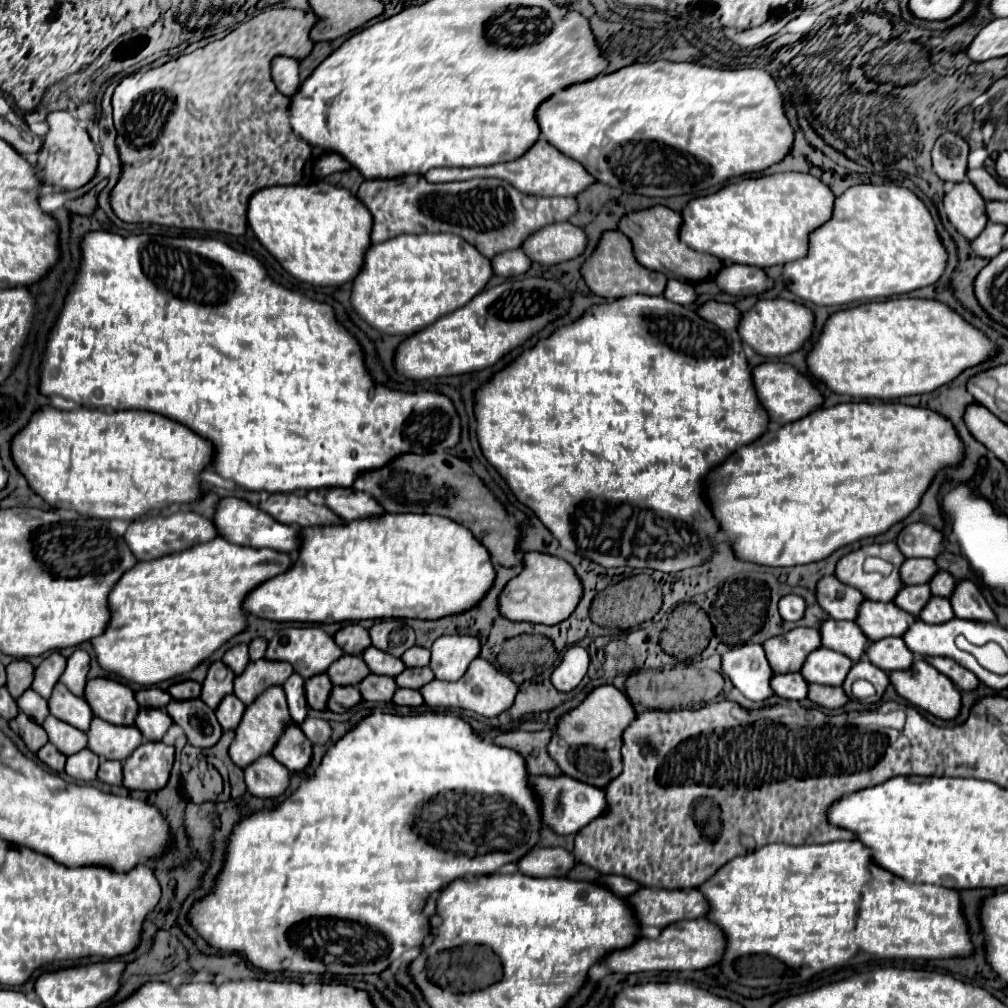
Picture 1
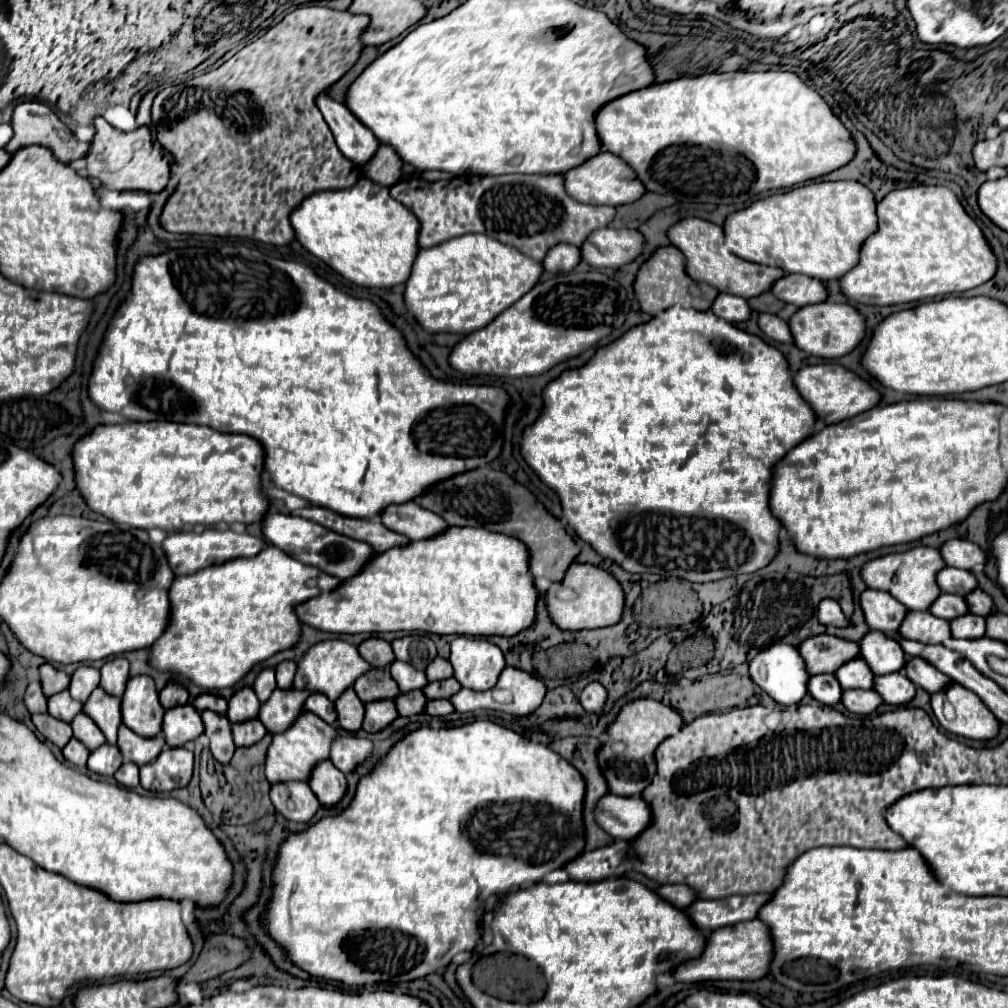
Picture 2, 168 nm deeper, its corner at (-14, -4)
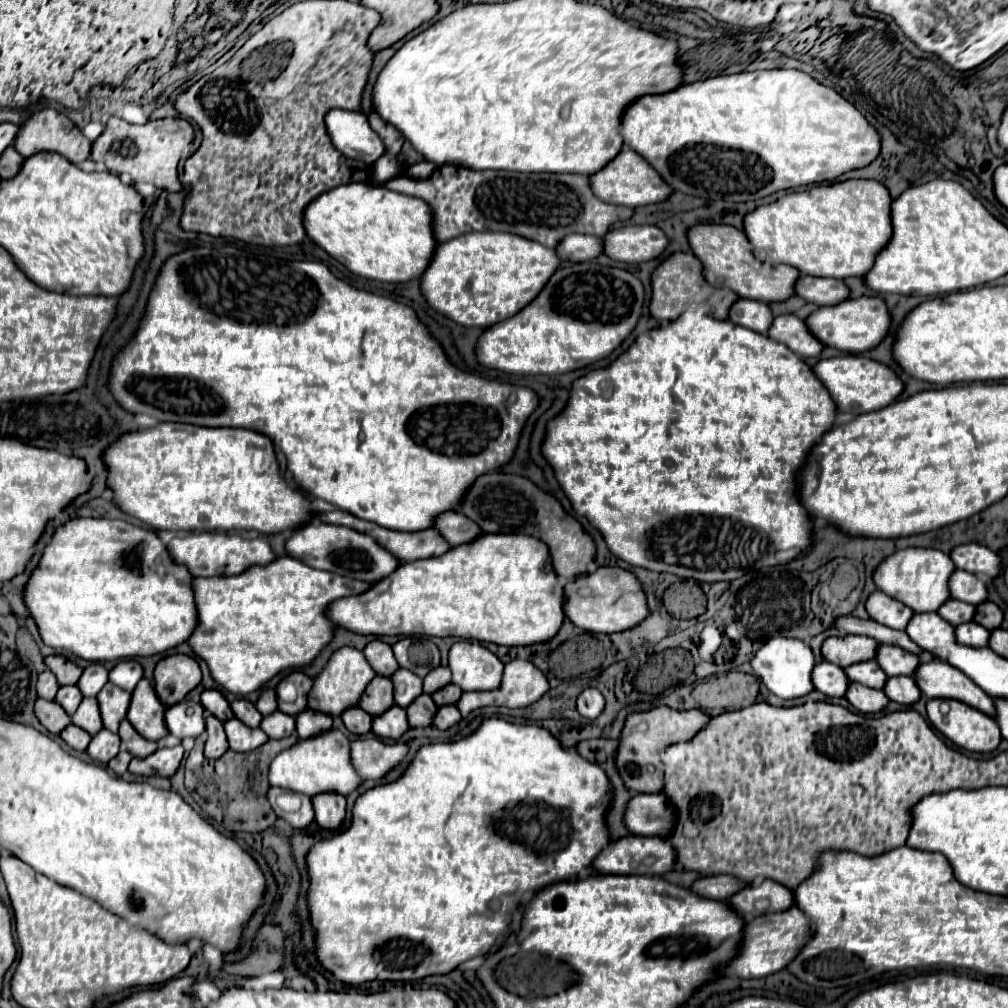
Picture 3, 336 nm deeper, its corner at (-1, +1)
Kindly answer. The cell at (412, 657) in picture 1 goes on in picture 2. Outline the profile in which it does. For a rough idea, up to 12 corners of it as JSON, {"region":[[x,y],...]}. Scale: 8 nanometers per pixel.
{"region":[[436,659],[428,665],[428,681],[450,679],[450,661]]}

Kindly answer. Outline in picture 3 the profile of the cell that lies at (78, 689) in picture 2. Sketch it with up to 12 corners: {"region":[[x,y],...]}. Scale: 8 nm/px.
{"region":[[89,664],[75,686],[91,698],[107,682],[107,668]]}

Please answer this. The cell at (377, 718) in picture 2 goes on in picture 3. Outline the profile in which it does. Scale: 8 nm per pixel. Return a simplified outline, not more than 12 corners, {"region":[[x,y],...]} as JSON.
{"region":[[397,704],[371,720],[371,732],[399,738],[409,728]]}

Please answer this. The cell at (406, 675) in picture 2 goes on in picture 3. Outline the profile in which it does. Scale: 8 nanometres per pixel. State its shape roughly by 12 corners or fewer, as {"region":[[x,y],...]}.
{"region":[[405,668],[391,676],[395,704],[409,706],[423,680]]}

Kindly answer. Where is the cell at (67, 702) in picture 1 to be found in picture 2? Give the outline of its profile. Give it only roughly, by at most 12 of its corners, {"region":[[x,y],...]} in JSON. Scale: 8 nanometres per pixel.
{"region":[[100,687],[84,703],[108,743],[122,725],[122,699]]}

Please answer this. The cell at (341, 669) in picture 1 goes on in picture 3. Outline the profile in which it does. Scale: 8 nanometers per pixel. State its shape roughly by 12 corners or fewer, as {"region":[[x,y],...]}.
{"region":[[377,674],[361,694],[367,714],[393,706],[391,680]]}

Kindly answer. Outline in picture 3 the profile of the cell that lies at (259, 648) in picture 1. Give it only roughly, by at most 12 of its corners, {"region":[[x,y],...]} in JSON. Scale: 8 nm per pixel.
{"region":[[289,672],[277,684],[277,706],[295,716],[307,708],[311,678]]}

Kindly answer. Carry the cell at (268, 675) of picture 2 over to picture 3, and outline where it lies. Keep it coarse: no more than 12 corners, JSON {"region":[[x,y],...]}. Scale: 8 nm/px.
{"region":[[263,688],[257,698],[257,710],[269,714],[277,708],[275,692]]}

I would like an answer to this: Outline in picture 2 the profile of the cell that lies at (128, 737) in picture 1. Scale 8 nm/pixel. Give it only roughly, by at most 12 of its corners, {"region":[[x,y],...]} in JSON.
{"region":[[126,725],[118,731],[124,761],[146,765],[166,747],[164,735],[146,739]]}

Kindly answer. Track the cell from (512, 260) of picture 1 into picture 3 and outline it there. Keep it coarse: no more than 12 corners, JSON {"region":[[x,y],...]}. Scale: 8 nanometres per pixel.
{"region":[[569,234],[555,248],[559,260],[583,262],[601,254],[599,236]]}

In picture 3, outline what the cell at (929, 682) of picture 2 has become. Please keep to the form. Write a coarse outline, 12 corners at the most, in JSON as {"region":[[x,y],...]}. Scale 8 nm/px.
{"region":[[921,662],[927,698],[953,698],[993,716],[991,698],[947,662]]}

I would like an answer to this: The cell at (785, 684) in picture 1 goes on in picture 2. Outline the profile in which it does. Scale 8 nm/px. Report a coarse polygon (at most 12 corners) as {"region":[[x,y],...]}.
{"region":[[834,673],[814,675],[808,693],[824,705],[836,705],[842,687]]}

